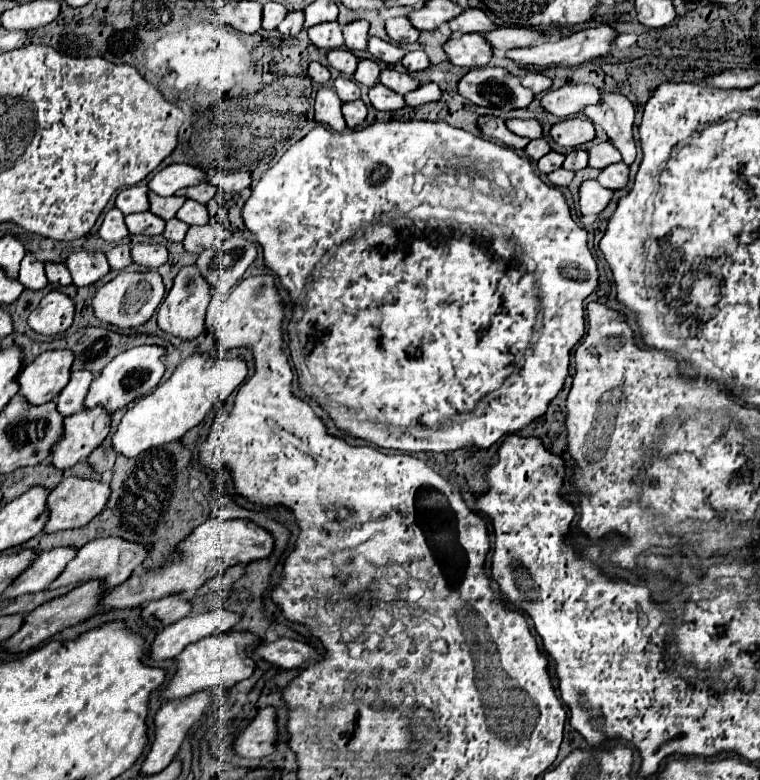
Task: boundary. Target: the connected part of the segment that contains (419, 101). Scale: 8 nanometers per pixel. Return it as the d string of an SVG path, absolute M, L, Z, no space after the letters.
M422 84L418 90L406 94L406 104L412 108L418 108L428 102L440 102L442 90L436 84Z

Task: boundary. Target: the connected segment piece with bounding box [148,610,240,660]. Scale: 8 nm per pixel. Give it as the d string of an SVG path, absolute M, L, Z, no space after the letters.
M212 610L194 618L182 618L166 626L152 642L148 654L152 660L170 660L178 656L188 644L194 644L214 632L228 632L240 620L238 614L226 610Z

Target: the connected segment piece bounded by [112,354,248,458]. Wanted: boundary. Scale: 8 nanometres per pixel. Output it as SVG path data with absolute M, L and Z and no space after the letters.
M192 354L178 364L172 378L160 384L152 394L140 398L126 410L116 434L112 436L114 452L134 458L150 448L180 440L190 428L198 426L216 402L224 402L244 380L248 366L242 358L212 358L210 354Z

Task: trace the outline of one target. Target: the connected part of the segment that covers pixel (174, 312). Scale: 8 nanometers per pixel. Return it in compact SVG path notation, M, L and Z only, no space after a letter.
M186 266L178 272L172 290L168 292L164 304L158 308L158 326L170 336L176 336L180 340L196 340L202 330L204 330L204 316L206 316L206 306L210 302L210 286L198 274L196 266Z

